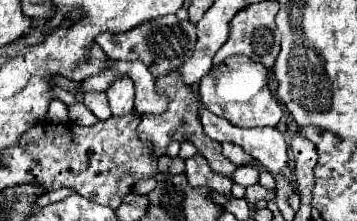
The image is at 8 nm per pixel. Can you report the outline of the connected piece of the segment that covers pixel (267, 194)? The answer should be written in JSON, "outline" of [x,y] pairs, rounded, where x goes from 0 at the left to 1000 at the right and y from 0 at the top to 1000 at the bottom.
{"outline":[[[717,828],[717,837],[706,837],[706,846],[689,855],[683,900],[689,900],[700,928],[711,928],[711,910],[728,910],[728,900],[739,900],[739,910],[768,910],[768,900],[773,900],[773,873]]]}

